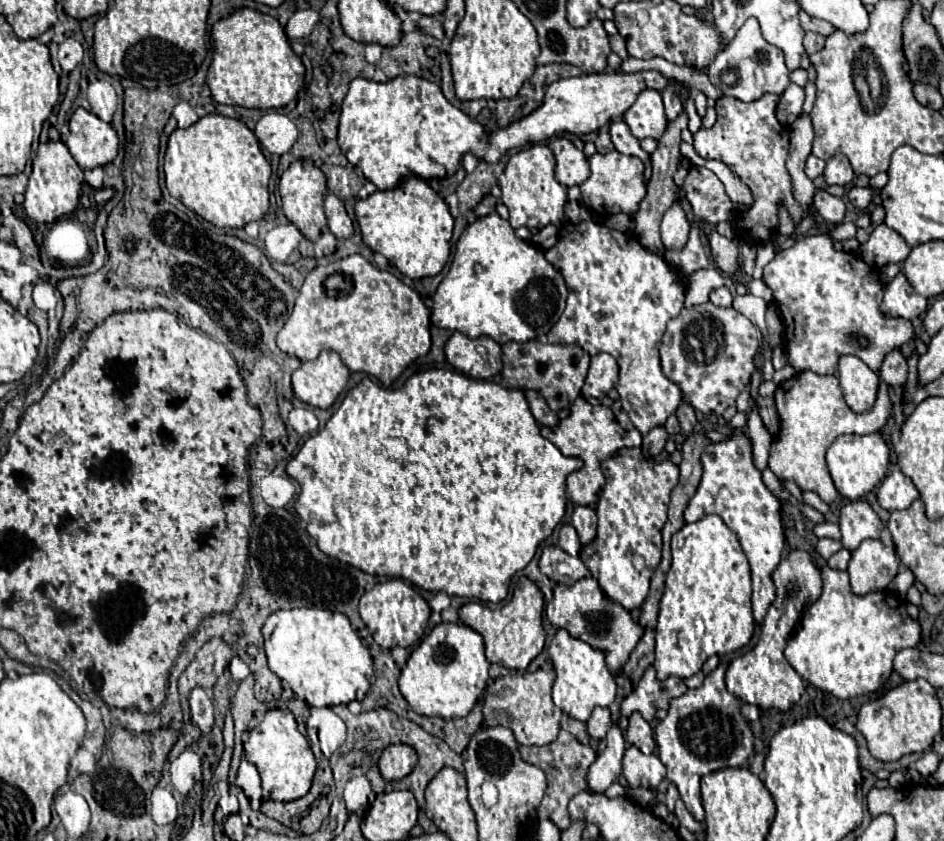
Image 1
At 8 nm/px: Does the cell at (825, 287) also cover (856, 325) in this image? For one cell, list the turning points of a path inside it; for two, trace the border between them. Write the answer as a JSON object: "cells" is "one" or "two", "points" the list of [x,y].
{"cells":"one","points":[[858,319]]}

